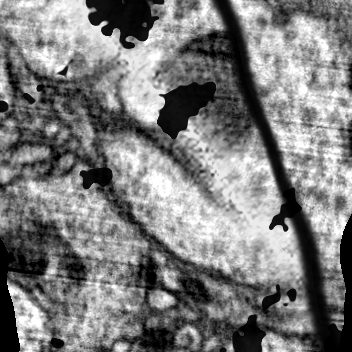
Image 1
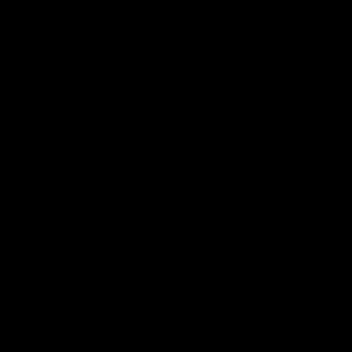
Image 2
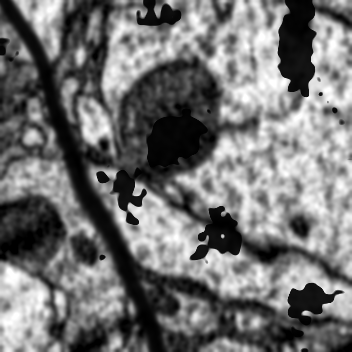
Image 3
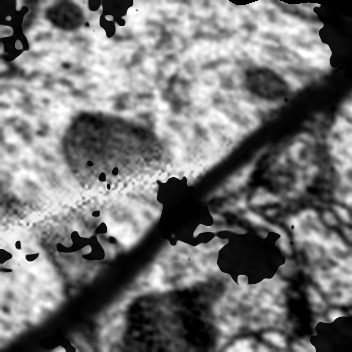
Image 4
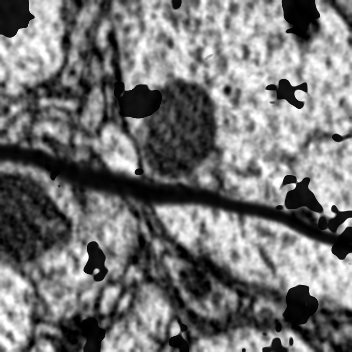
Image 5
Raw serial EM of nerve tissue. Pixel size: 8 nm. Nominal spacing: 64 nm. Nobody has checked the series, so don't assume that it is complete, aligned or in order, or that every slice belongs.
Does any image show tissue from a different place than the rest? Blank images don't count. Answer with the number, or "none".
none

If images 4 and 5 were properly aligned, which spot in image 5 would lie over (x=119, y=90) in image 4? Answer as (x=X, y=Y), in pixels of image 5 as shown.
(x=249, y=105)

